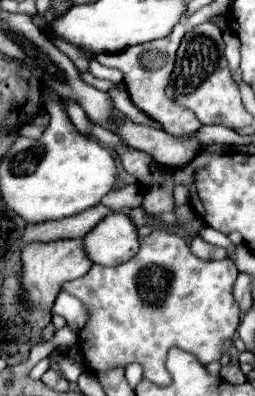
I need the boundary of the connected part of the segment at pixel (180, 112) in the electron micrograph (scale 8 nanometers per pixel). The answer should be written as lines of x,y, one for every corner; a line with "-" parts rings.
176,24
174,30
160,40
152,40
152,42
144,42
144,44
136,44
130,46
122,52
114,52
114,54
96,54
96,60
108,68
118,68
124,74
124,86
128,90
130,100
134,102
134,106
138,110
142,110
144,114
148,114
150,118
154,118
156,122
162,124
162,128
172,134
172,136
184,136
184,134
194,134
202,124
200,120
194,116
194,112
190,112
188,108
176,104
172,98
166,96
166,86
170,80
170,74
174,70
174,62
176,62
176,50
180,46
180,40
184,38
184,24

